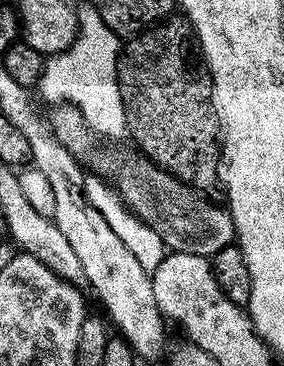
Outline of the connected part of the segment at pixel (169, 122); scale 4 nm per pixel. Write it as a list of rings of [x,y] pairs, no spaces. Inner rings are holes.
[[[173,18],[168,22],[162,22],[153,25],[152,28],[145,29],[144,32],[138,32],[136,36],[126,39],[123,47],[119,52],[119,59],[117,61],[117,81],[119,82],[119,94],[123,98],[123,106],[125,107],[126,126],[128,128],[128,135],[135,143],[138,144],[140,151],[148,156],[158,168],[169,172],[177,180],[181,180],[185,184],[196,190],[205,190],[202,188],[217,188],[219,184],[219,125],[215,119],[215,109],[213,106],[213,85],[209,82],[209,77],[204,71],[196,72],[195,69],[189,65],[189,40],[191,44],[191,28],[184,19]]]

